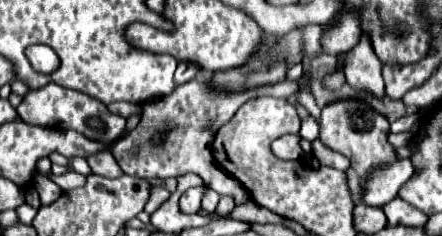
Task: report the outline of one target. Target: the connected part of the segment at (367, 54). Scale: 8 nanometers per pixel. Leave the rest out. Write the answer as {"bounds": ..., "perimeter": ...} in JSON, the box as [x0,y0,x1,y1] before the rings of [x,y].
{"bounds":[344,36,384,96],"perimeter":[[[362,36],[358,46],[346,52],[344,60],[344,76],[346,82],[354,88],[368,90],[376,96],[384,96],[384,80],[382,80],[382,64],[374,54],[368,36]]]}

